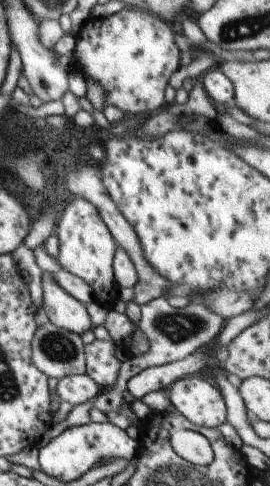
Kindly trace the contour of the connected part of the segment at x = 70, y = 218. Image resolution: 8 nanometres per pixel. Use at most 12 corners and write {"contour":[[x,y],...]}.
{"contour":[[69,197],[56,227],[62,269],[112,310],[117,243],[92,202]]}

